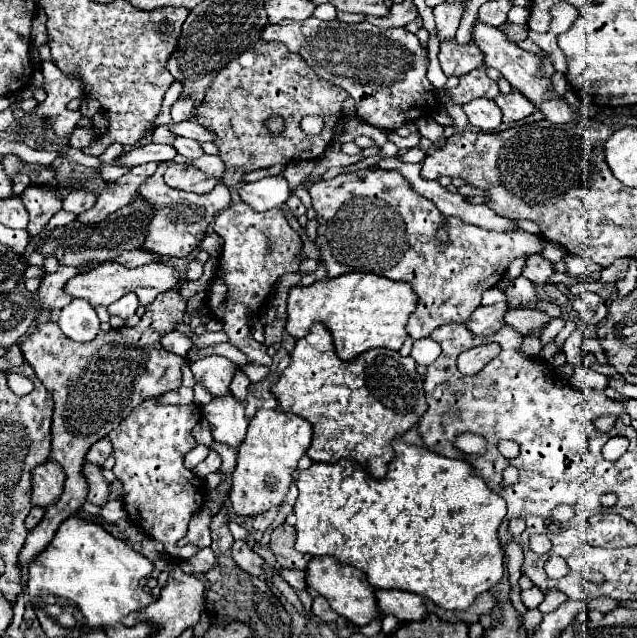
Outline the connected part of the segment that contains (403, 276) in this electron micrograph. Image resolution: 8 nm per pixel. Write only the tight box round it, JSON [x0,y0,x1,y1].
[310,170,542,338]

